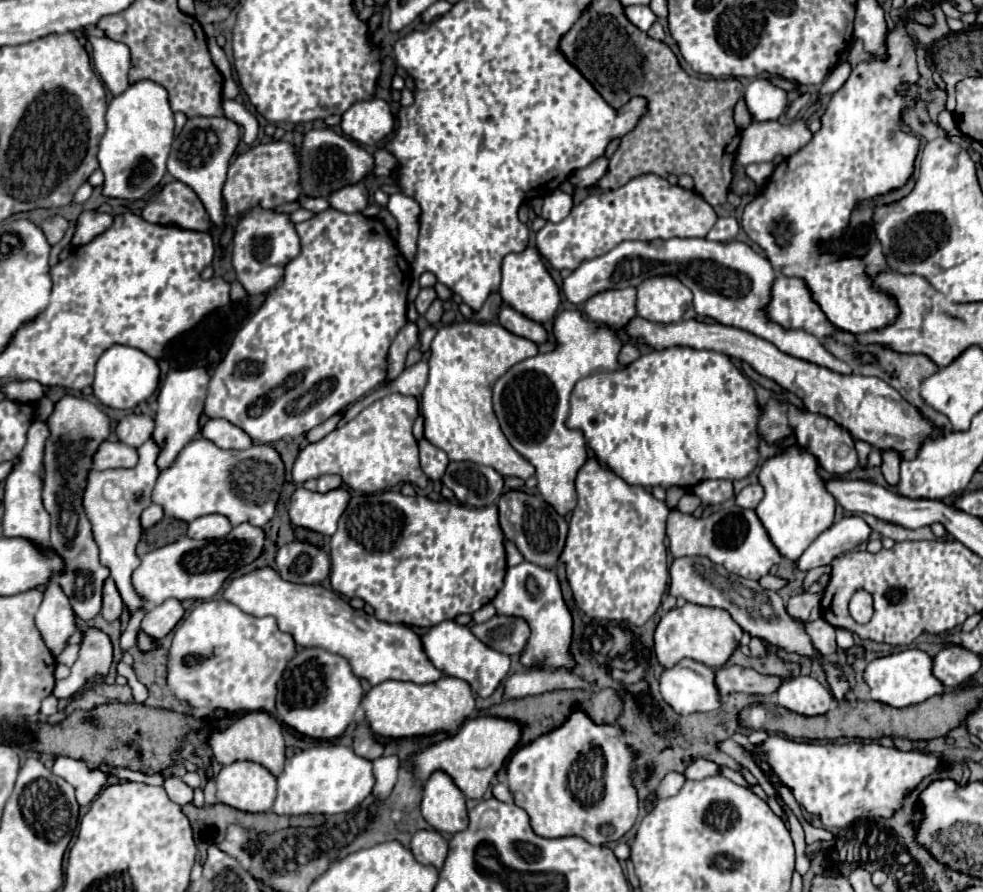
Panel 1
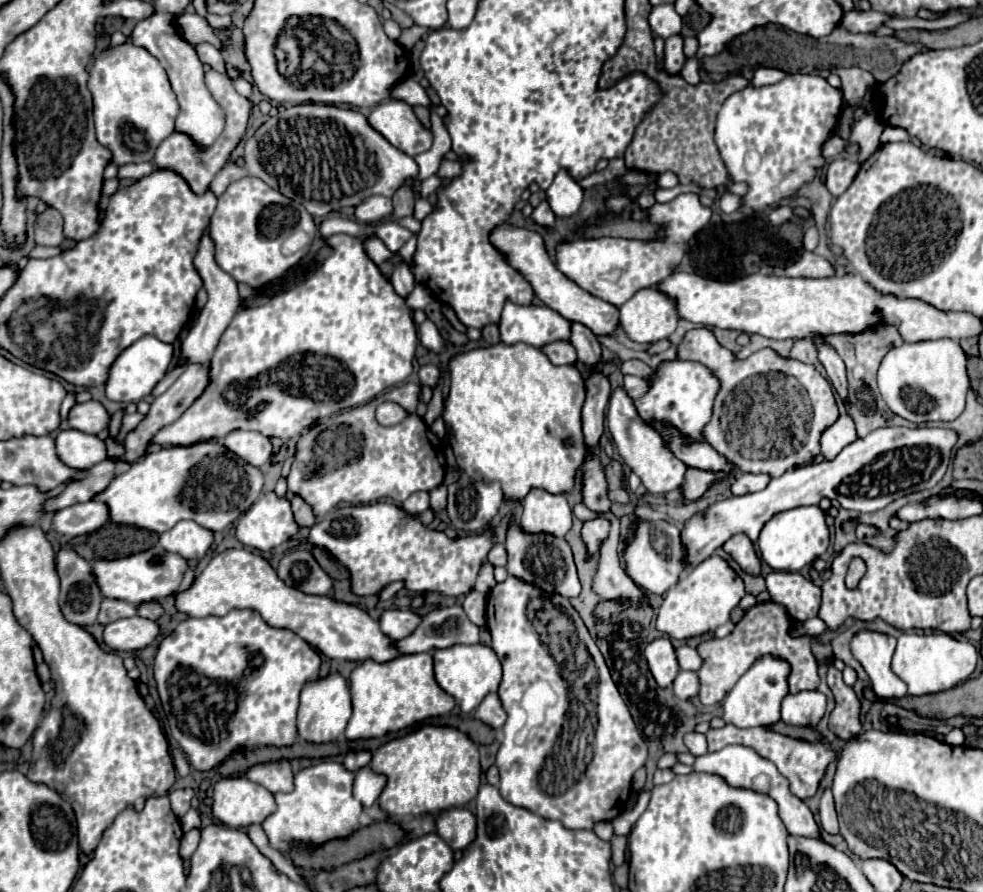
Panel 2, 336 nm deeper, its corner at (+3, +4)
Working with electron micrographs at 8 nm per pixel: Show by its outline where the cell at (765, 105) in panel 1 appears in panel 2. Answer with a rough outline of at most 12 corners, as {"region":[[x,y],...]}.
{"region":[[759,67],[751,85],[763,87],[779,83],[785,77],[781,69]]}

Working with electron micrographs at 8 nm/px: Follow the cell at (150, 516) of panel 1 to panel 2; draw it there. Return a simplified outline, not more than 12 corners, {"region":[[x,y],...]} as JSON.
{"region":[[87,501],[55,511],[51,529],[65,537],[97,531],[107,505]]}

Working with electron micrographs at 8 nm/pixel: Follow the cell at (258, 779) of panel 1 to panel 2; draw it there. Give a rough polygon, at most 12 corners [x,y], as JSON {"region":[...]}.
{"region":[[247,777],[221,779],[213,817],[227,827],[263,823],[273,793]]}

